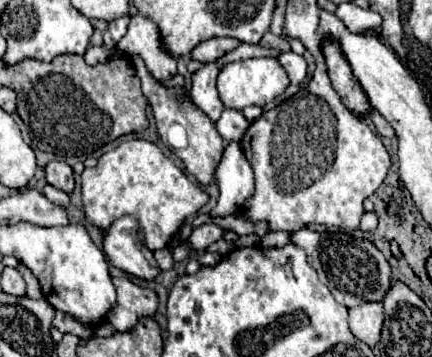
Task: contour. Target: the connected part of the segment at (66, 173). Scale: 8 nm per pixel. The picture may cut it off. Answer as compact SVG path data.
M49 162L45 166L45 178L51 186L71 194L75 188L75 180L73 180L73 170L69 164L65 162Z

